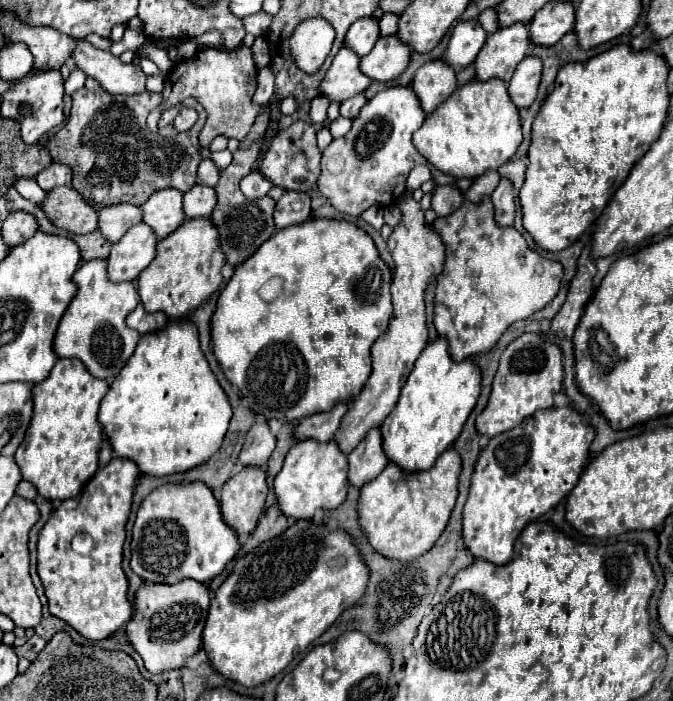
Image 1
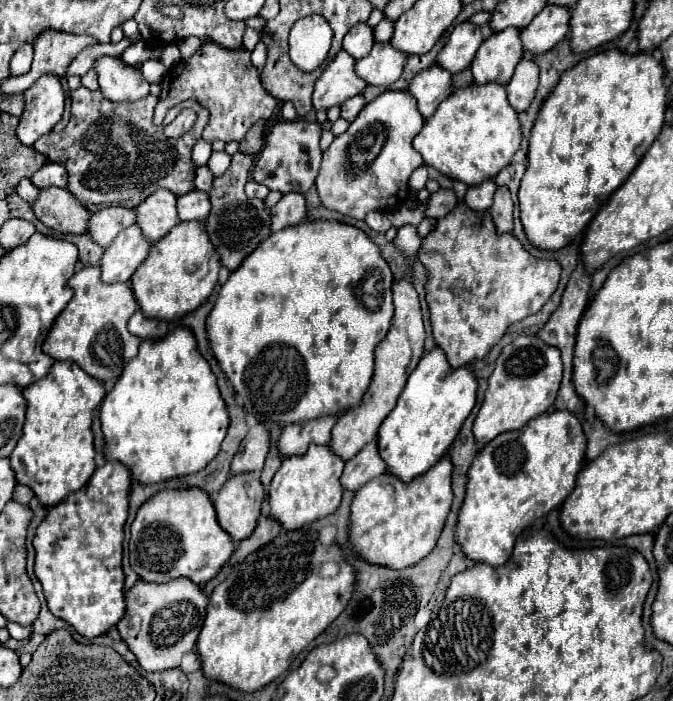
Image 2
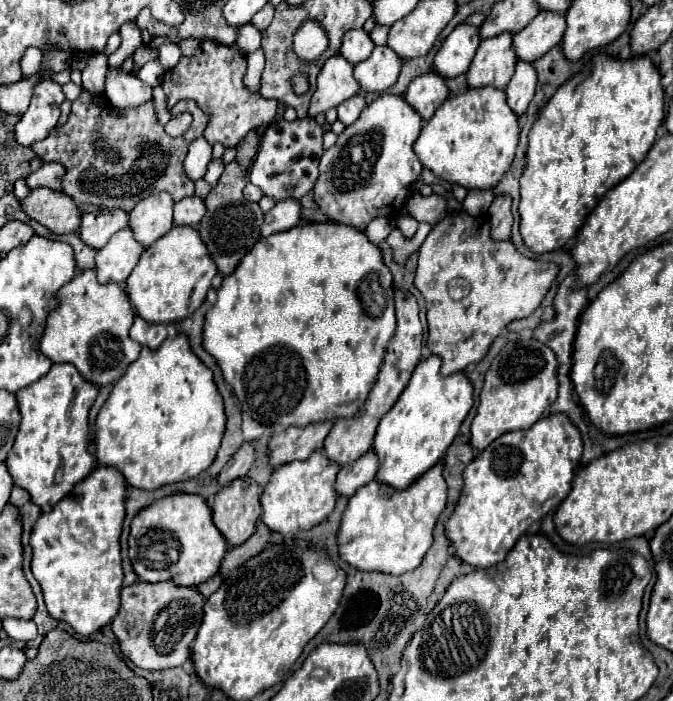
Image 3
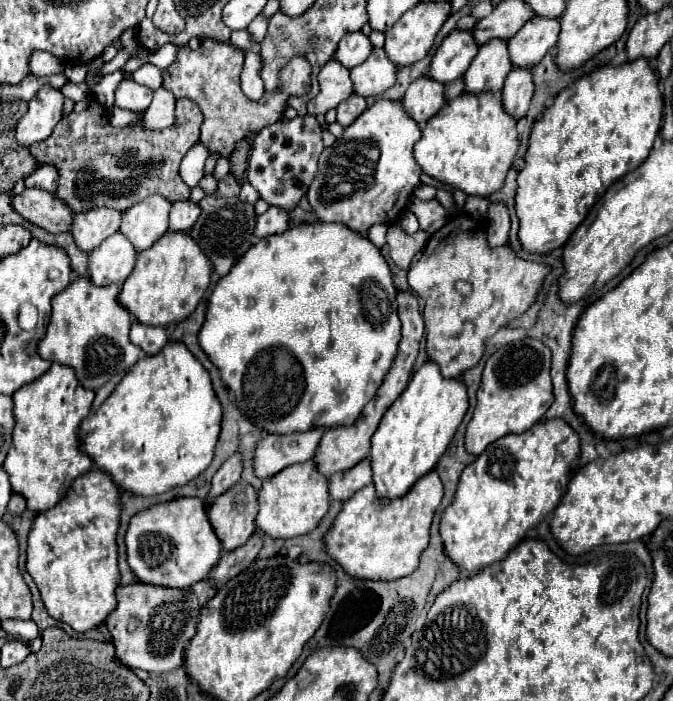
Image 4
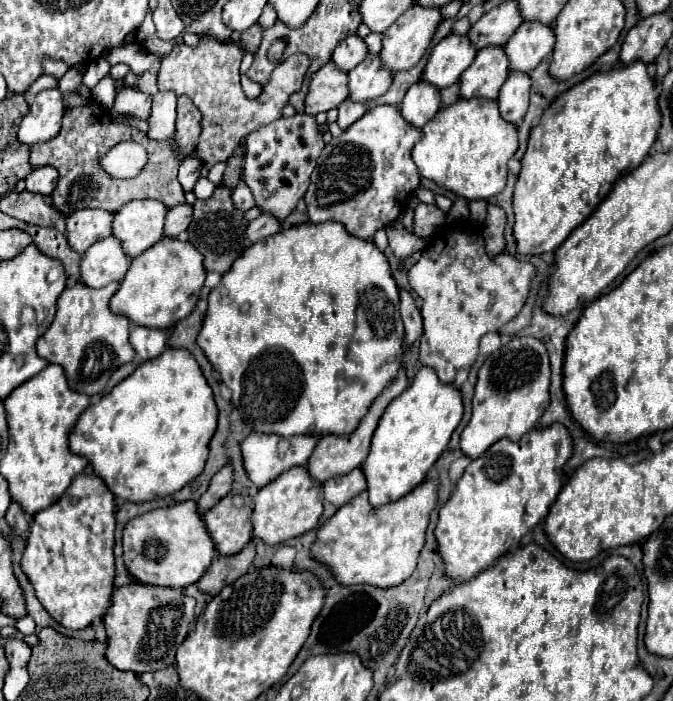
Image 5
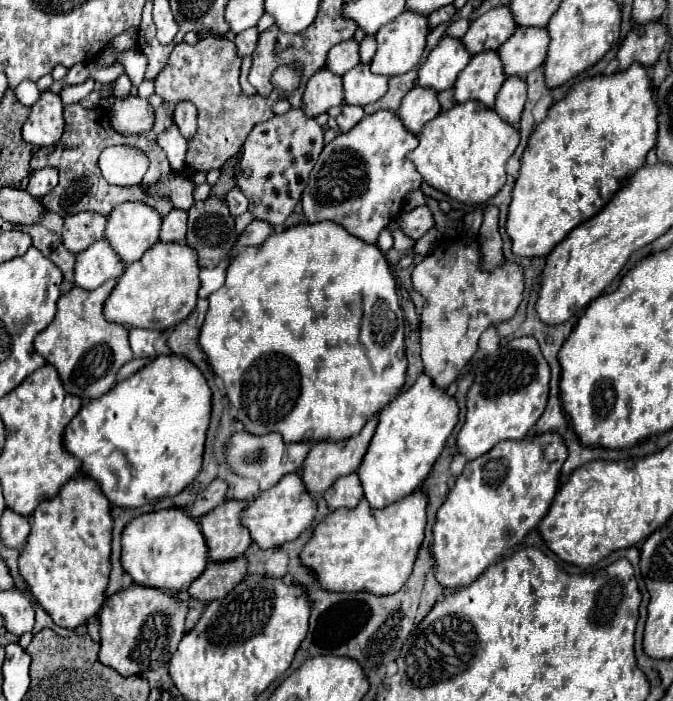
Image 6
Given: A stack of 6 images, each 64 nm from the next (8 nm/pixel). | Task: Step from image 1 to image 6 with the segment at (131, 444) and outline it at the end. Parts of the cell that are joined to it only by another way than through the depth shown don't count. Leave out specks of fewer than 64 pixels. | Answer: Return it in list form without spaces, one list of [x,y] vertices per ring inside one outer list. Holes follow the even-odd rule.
[[[170,352],[150,360],[142,370],[108,390],[108,394],[84,404],[64,432],[64,446],[82,462],[90,478],[100,482],[112,506],[138,508],[148,500],[176,496],[198,476],[210,418],[212,390],[202,372],[186,356]]]

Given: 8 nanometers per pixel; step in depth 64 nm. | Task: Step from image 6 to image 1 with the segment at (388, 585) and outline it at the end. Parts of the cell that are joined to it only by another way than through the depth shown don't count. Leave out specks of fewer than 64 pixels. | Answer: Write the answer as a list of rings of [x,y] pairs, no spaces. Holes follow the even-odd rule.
[[[454,446],[444,450],[430,470],[406,472],[398,464],[388,466],[360,492],[360,526],[368,534],[374,550],[392,560],[412,560],[428,552],[450,518],[458,498],[458,476],[462,472],[462,458]]]

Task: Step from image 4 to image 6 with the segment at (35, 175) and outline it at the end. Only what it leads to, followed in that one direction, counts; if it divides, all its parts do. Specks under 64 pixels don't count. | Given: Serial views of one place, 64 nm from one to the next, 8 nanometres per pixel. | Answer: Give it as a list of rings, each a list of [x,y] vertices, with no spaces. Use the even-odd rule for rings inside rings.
[[[40,168],[36,172],[30,174],[30,180],[28,180],[28,192],[36,198],[42,198],[46,196],[58,182],[58,170],[56,168]]]

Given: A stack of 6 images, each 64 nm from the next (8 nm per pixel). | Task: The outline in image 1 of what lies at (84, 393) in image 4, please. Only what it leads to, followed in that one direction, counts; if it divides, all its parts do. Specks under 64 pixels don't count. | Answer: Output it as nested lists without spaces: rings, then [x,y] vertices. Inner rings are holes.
[[[58,358],[56,366],[50,370],[48,378],[34,388],[34,414],[30,428],[26,432],[26,438],[16,450],[14,458],[22,470],[22,478],[36,484],[38,494],[48,500],[68,500],[80,494],[80,490],[86,486],[86,482],[96,474],[98,470],[98,458],[100,448],[106,442],[104,430],[96,418],[98,406],[102,398],[108,392],[108,382],[98,380],[92,374],[88,374],[88,368],[78,362],[76,358]]]

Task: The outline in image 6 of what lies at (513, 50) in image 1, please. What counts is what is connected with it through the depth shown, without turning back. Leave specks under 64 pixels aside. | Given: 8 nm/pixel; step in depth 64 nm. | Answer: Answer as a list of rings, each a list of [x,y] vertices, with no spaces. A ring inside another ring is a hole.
[[[490,50],[480,52],[472,56],[470,64],[458,76],[454,84],[454,90],[456,90],[454,100],[456,102],[478,100],[492,108],[504,80],[506,80],[506,74],[498,52],[490,52]]]

